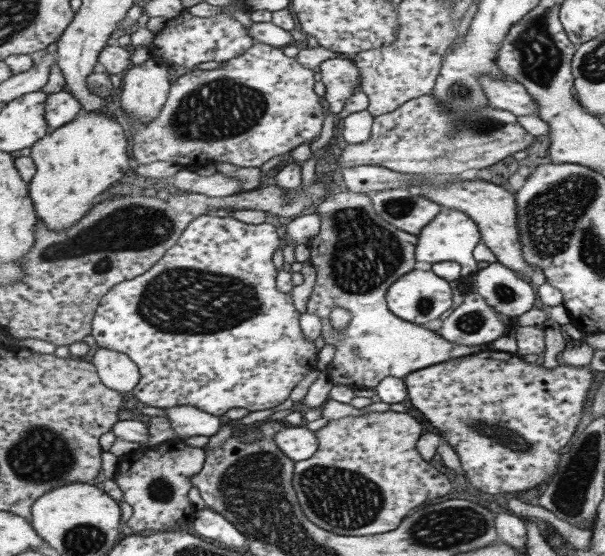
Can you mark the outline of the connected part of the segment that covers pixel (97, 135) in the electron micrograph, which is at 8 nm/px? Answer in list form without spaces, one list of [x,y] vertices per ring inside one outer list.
[[[82,112],[73,123],[51,130],[44,139],[30,148],[29,157],[35,162],[35,168],[37,168],[30,182],[30,195],[41,221],[53,232],[73,228],[83,220],[93,210],[96,205],[95,200],[101,195],[106,195],[113,184],[121,182],[120,180],[131,168],[127,134],[123,132],[119,122],[115,122],[113,118],[109,118],[109,115],[103,113]]]

